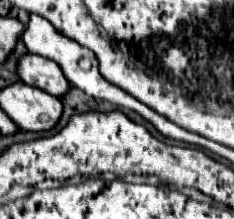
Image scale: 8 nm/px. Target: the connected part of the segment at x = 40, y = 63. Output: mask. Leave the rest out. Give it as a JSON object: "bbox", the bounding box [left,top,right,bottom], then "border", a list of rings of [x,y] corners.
{"bbox":[18,53,70,99],"border":[[[32,53],[20,59],[18,75],[26,85],[38,87],[58,99],[62,99],[70,91],[70,83],[64,77],[62,69],[54,61],[32,55]]]}

